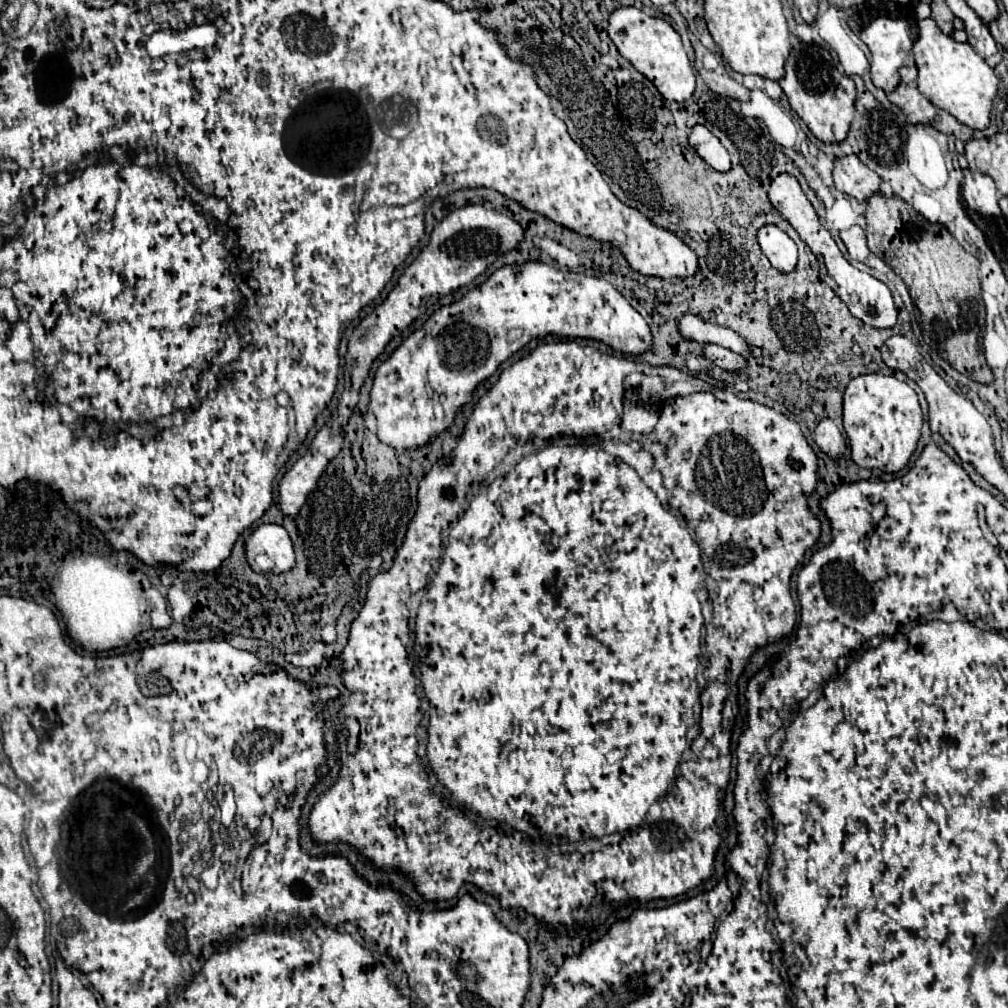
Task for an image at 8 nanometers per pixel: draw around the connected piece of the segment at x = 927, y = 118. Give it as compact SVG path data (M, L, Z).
M902 67L900 69L900 85L888 95L888 99L900 107L906 115L908 123L922 123L932 125L940 133L954 135L956 139L968 141L972 139L972 129L960 125L950 113L934 107L918 89L918 71L916 67Z

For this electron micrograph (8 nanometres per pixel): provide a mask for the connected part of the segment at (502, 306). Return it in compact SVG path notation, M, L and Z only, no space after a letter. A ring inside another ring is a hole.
M542 261L500 267L482 285L468 291L460 301L434 311L420 331L406 337L400 347L396 347L394 353L384 363L380 363L370 391L370 407L378 419L378 439L394 449L422 447L454 421L456 411L470 401L474 387L488 379L502 361L522 349L530 339L548 333L570 339L598 339L610 345L614 351L632 355L644 353L652 345L648 323L606 279L556 269ZM436 401L440 403L444 415L434 415L432 405Z

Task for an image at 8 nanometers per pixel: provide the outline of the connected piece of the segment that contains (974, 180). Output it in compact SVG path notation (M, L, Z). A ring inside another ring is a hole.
M964 169L962 197L970 213L978 213L982 217L1000 217L1002 215L998 207L998 189L990 175Z

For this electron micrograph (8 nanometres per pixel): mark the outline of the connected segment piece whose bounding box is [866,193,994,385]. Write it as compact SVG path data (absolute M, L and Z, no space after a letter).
M876 193L868 199L866 211L866 239L868 249L884 259L892 271L902 277L906 283L910 297L918 309L918 323L922 327L924 343L934 349L944 361L948 361L956 371L966 373L970 379L982 385L992 385L994 375L984 357L984 327L986 327L986 309L982 309L980 295L980 279L978 279L978 259L962 249L962 245L952 237L952 233L944 225L934 225L928 219L920 217L912 205L904 203L898 197L884 197Z

